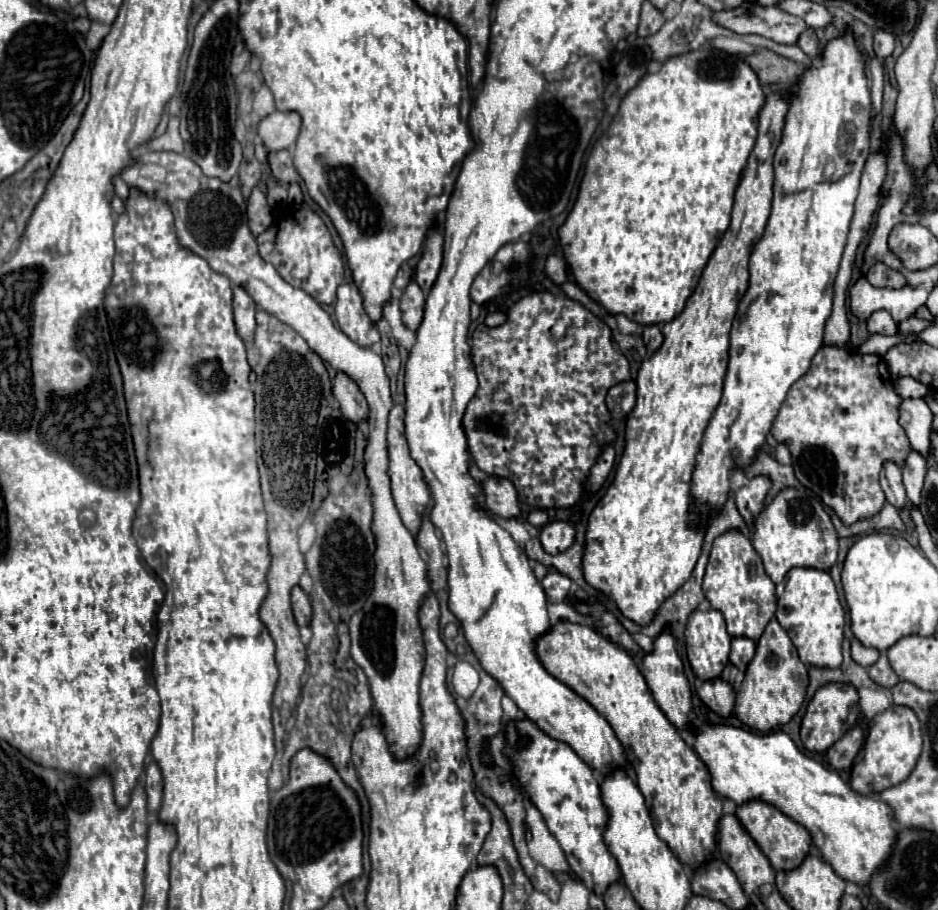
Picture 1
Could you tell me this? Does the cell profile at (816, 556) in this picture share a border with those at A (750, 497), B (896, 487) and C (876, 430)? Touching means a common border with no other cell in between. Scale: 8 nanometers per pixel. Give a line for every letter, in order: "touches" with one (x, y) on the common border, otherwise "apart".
A: touches (757, 515)
B: apart
C: touches (813, 493)

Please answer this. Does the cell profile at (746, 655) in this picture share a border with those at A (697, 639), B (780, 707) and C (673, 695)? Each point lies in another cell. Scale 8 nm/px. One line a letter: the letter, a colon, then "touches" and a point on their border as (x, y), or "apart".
A: touches (729, 650)
B: touches (753, 656)
C: apart

